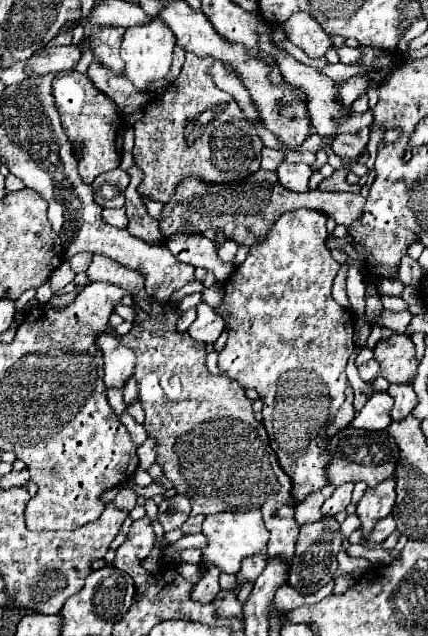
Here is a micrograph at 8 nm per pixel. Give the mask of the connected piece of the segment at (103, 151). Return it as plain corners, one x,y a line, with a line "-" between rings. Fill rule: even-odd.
78,71
56,73
52,81
52,95
62,119
64,133
68,135
78,159
78,173
82,181
92,183
98,173
116,169
122,159
122,137
126,131
126,121
118,113
116,103
98,91
86,73

